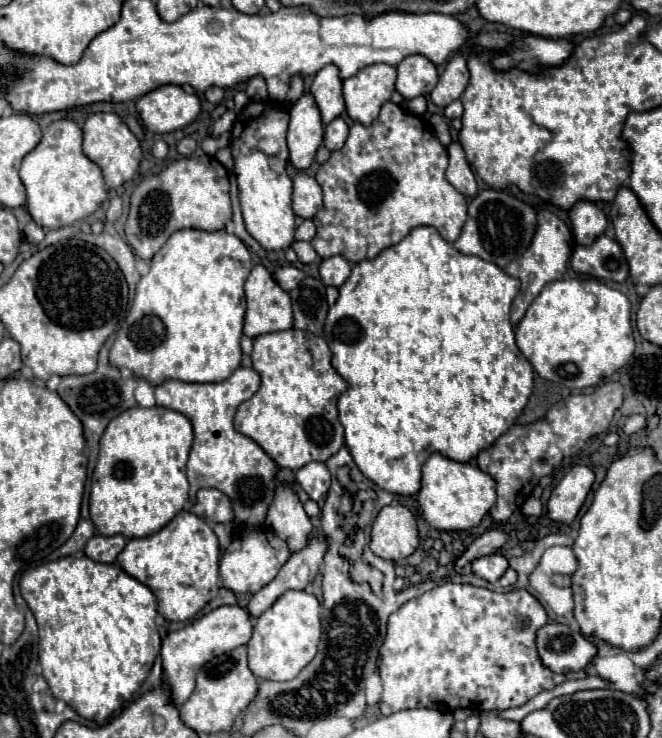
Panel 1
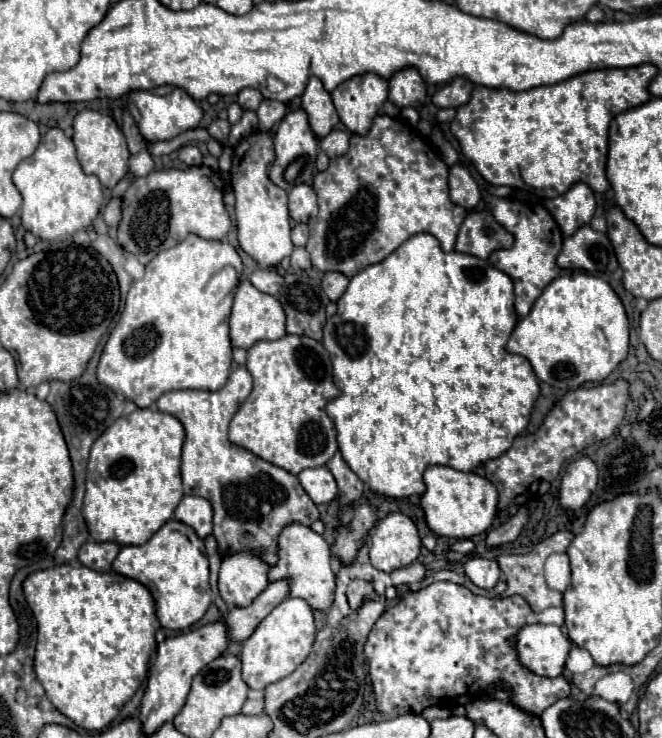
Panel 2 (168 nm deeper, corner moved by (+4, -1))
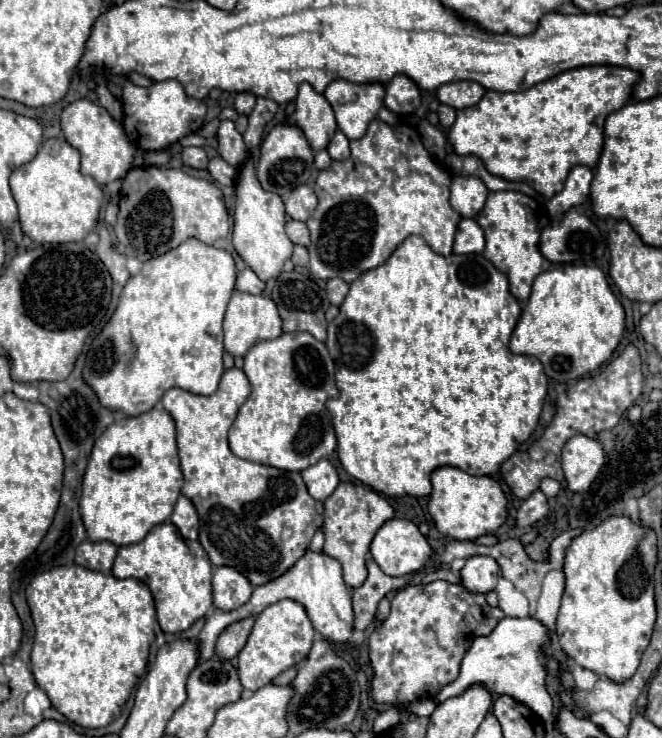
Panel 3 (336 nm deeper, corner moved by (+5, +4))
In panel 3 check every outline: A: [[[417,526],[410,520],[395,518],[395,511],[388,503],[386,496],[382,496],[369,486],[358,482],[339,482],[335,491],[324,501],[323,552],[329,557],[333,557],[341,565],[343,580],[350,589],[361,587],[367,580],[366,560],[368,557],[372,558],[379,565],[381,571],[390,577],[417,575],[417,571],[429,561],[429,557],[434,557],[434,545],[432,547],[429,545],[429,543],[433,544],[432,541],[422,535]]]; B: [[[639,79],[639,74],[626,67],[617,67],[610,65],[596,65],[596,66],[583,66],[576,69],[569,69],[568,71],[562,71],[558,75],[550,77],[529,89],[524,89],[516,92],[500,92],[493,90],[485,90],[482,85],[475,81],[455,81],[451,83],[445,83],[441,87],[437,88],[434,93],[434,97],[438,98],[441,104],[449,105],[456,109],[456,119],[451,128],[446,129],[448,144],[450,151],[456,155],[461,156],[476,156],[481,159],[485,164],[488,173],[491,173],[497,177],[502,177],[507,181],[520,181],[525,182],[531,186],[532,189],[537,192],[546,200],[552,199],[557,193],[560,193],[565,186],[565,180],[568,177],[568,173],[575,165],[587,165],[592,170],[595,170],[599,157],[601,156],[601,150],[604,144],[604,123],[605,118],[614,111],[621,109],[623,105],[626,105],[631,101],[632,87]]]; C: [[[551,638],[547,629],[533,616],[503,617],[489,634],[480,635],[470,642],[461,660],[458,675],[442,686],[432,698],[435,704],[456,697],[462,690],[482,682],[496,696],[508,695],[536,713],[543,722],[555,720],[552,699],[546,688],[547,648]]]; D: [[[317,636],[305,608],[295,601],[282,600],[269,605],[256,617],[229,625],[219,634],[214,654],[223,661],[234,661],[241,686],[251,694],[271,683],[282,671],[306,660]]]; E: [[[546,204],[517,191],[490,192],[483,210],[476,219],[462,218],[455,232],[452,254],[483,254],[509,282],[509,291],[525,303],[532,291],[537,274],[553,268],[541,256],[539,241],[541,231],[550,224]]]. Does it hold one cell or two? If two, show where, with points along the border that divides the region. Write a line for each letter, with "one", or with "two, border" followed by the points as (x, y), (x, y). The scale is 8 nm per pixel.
A: two, border (394, 518), (387, 520), (374, 534), (369, 546), (369, 556)
B: two, border (486, 90), (475, 104), (456, 110)
C: one
D: two, border (255, 617), (244, 645), (234, 658), (234, 661)
E: two, border (476, 219), (476, 223), (484, 236), (483, 253)

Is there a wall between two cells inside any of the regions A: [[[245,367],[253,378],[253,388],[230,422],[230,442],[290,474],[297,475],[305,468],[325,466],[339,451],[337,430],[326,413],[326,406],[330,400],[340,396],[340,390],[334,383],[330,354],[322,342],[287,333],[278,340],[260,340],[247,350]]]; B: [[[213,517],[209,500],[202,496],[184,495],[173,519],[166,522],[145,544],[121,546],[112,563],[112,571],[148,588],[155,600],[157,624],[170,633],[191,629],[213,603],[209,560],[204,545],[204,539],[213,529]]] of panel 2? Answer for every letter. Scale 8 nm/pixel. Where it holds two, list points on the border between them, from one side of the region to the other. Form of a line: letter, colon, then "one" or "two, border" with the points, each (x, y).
A: one
B: two, border (173, 518), (186, 523), (203, 539)

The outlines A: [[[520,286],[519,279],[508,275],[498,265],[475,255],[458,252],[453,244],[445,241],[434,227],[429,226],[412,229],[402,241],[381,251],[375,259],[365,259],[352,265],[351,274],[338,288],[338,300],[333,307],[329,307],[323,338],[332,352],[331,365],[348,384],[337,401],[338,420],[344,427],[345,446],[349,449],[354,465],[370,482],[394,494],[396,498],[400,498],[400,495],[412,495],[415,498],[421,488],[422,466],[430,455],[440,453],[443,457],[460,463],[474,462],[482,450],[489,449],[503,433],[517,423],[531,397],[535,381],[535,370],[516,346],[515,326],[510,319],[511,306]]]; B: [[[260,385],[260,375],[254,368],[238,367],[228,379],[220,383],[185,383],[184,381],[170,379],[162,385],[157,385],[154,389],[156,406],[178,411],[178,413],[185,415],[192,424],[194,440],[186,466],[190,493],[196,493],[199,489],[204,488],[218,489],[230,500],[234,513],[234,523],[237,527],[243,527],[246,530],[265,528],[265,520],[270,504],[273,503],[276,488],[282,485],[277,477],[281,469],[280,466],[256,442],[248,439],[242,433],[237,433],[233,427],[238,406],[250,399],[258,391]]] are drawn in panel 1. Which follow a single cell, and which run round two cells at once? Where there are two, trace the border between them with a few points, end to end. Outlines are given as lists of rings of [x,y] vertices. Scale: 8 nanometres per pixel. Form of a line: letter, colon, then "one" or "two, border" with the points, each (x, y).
A: one
B: one

